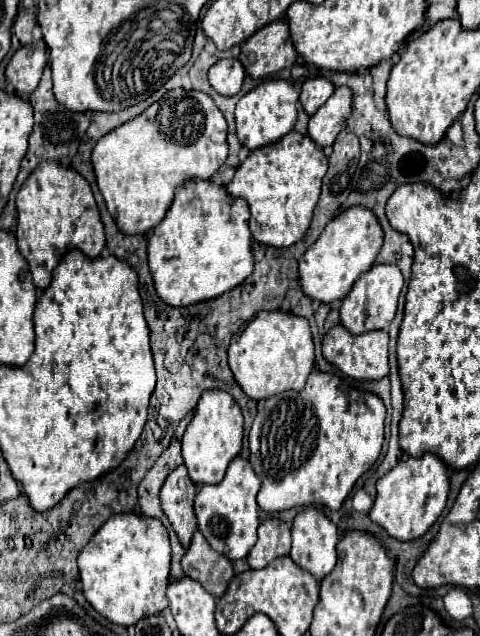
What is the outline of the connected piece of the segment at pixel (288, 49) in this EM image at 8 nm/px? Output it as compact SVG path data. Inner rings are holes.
M276 20L260 28L252 38L246 40L240 54L240 62L252 78L266 78L282 68L290 68L296 58L298 52L284 20Z

